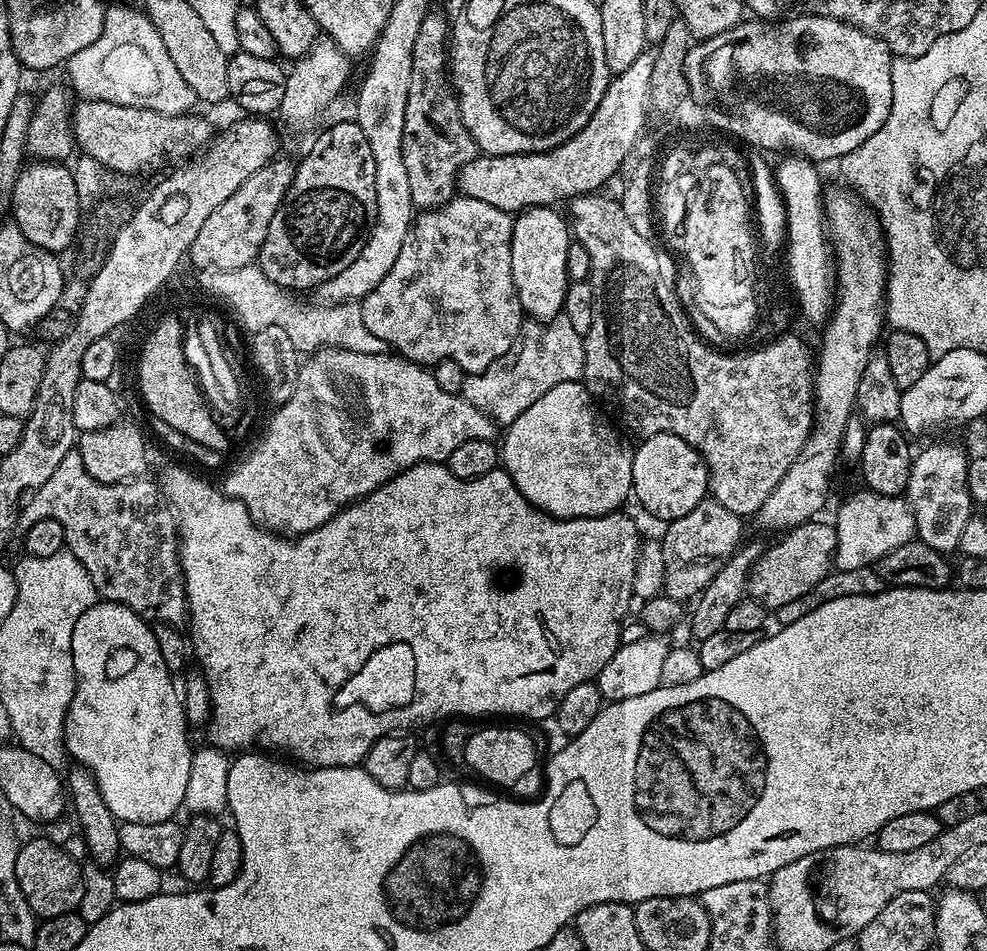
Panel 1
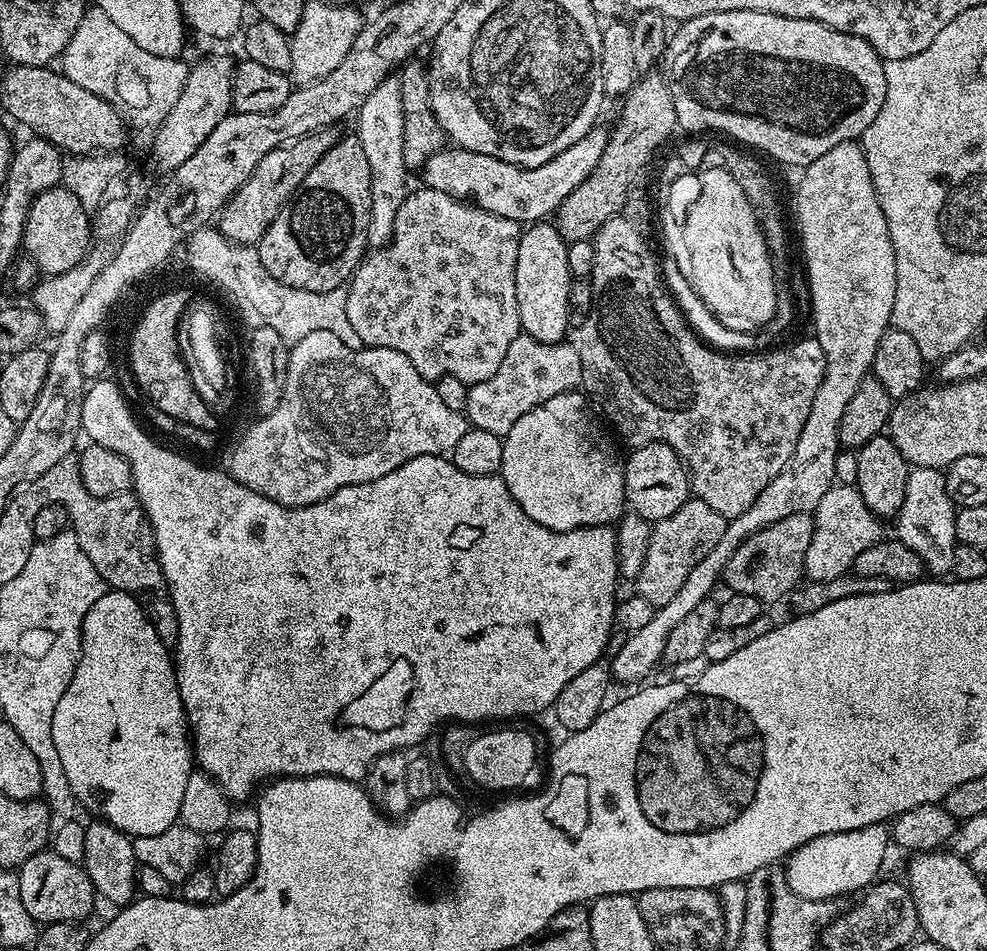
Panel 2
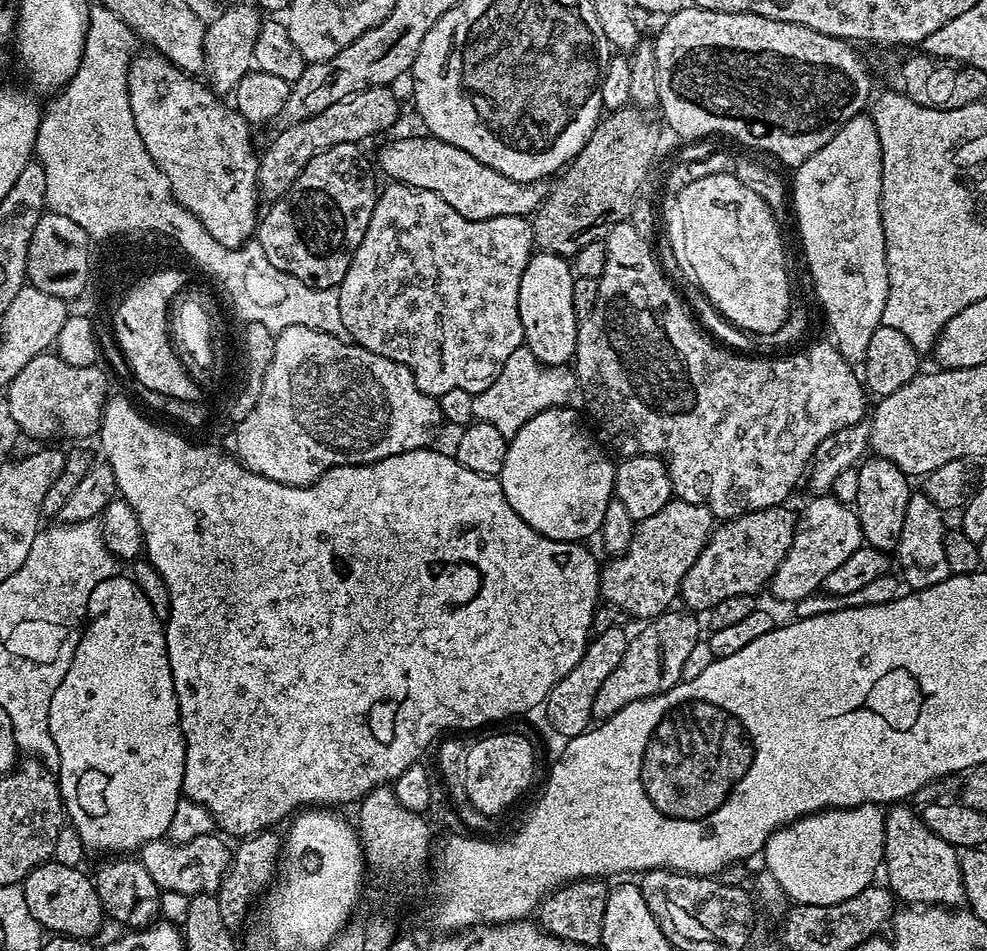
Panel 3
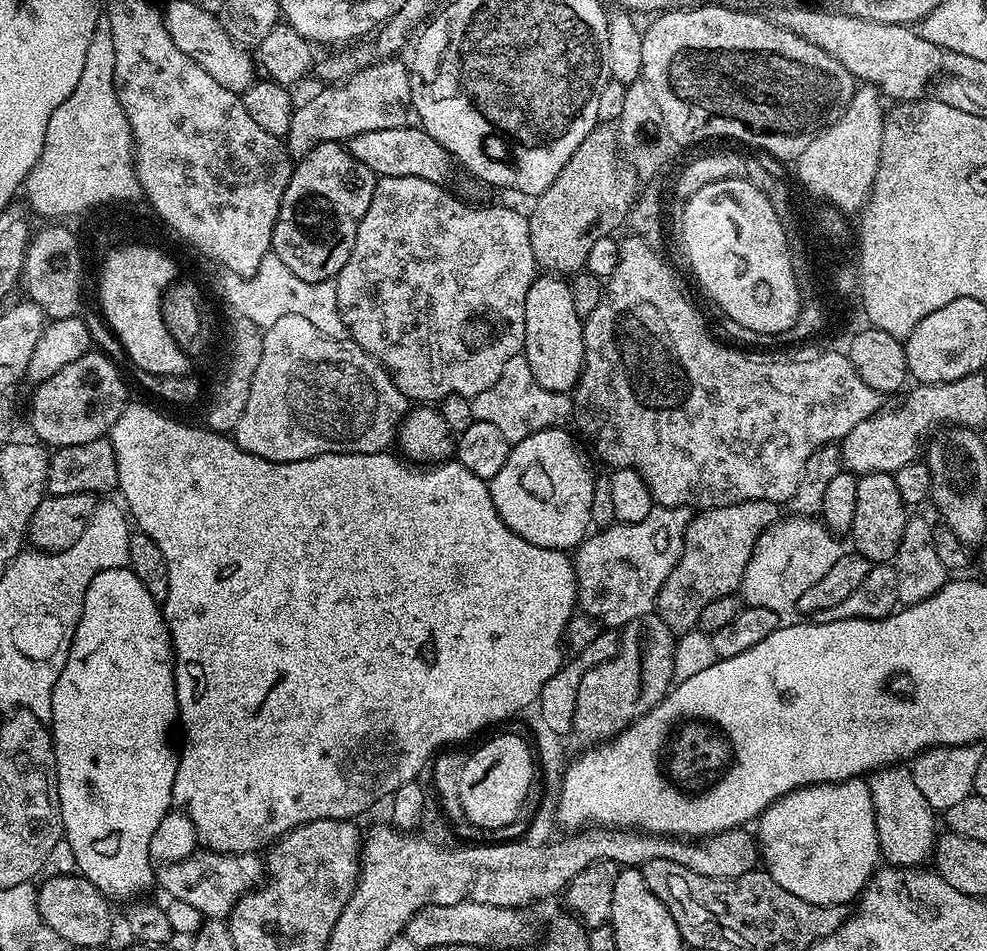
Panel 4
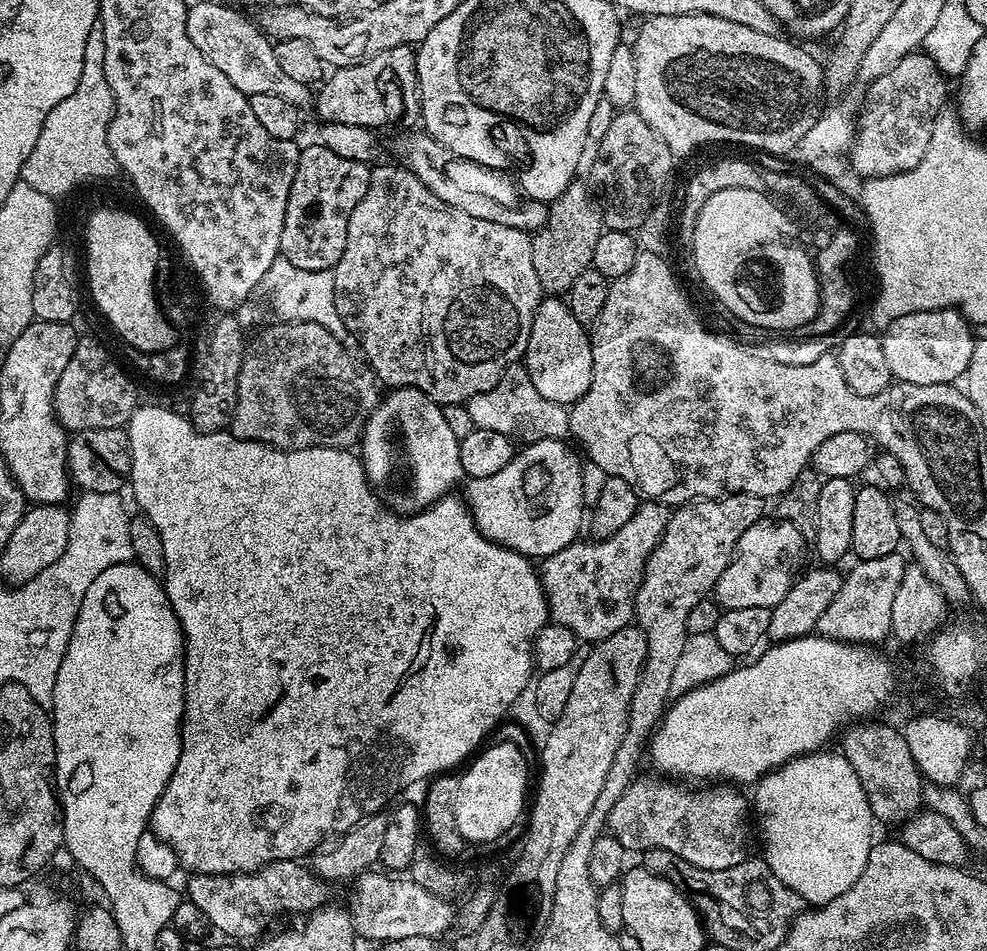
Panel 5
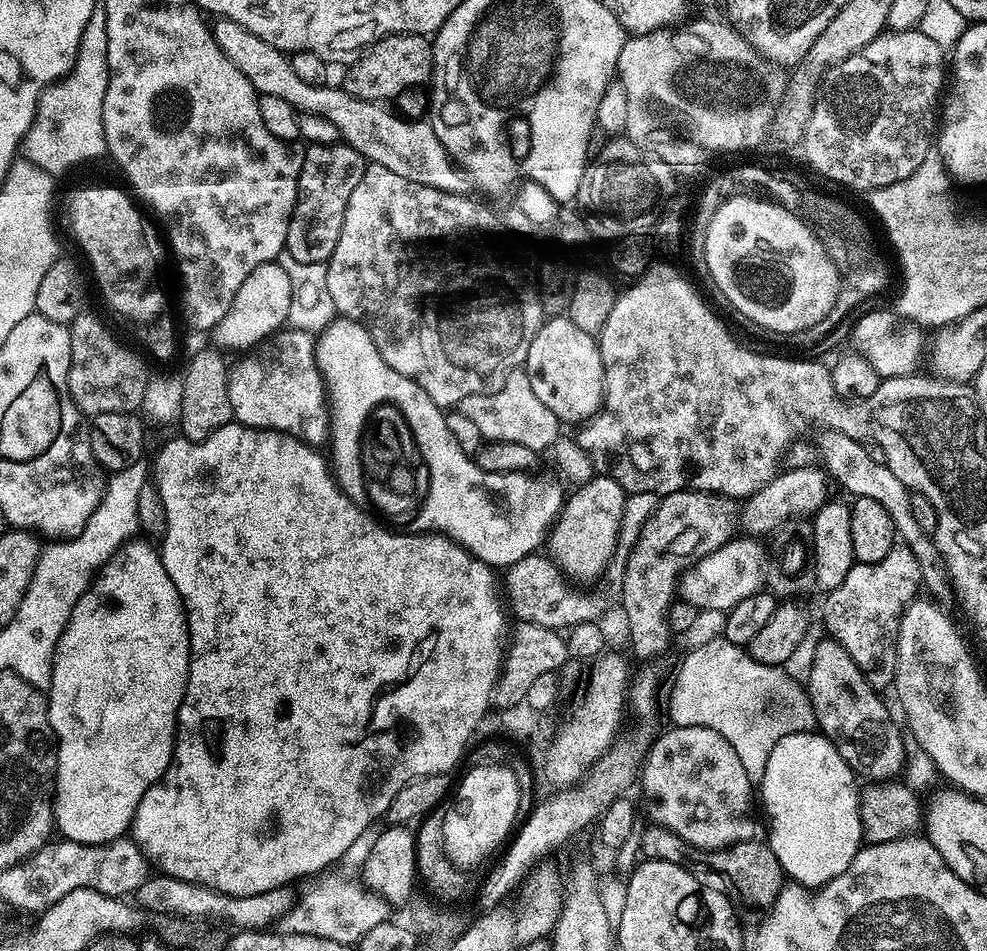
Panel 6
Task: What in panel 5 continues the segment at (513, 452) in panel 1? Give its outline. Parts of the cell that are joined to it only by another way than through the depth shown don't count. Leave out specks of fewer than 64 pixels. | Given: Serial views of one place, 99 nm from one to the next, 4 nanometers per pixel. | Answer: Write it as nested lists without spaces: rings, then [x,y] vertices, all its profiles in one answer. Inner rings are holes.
[[[536,440],[533,444],[524,444],[513,460],[502,466],[502,470],[498,470],[498,474],[490,474],[490,478],[467,481],[466,503],[471,508],[474,522],[484,537],[510,550],[521,552],[523,556],[529,558],[558,554],[558,550],[576,543],[581,535],[580,527],[583,524],[585,527],[586,524],[586,505],[582,498],[580,469],[582,460],[575,447],[572,449],[564,446],[566,446],[564,440]]]

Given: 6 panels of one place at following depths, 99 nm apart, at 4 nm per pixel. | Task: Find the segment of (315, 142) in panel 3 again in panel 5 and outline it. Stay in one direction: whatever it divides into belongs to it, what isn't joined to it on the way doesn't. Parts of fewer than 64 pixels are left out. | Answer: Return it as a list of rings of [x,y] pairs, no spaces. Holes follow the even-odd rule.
[[[409,45],[382,50],[382,54],[374,54],[374,58],[366,62],[337,68],[331,74],[332,77],[329,75],[319,85],[320,93],[314,96],[316,112],[321,121],[346,122],[350,126],[380,130],[383,124],[396,124],[399,120],[404,124],[412,124],[421,119],[416,54]]]

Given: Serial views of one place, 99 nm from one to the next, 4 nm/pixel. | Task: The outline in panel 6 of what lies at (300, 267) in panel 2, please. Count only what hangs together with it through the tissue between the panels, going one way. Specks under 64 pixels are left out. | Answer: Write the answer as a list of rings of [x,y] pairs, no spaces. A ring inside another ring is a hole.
[[[308,144],[303,149],[304,161],[298,178],[296,205],[286,234],[286,251],[298,262],[322,264],[334,254],[338,234],[342,234],[342,218],[346,218],[346,202],[358,187],[366,161],[349,144]]]

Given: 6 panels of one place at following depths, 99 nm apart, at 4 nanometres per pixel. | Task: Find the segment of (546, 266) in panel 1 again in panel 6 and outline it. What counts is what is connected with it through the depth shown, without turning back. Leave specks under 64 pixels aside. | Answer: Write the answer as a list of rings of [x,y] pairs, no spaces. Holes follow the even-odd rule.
[[[567,315],[548,316],[543,326],[534,334],[534,342],[530,342],[530,354],[524,359],[524,371],[530,378],[530,387],[534,389],[534,395],[542,402],[542,406],[550,409],[565,425],[579,425],[588,420],[594,413],[600,411],[604,403],[604,371],[602,370],[602,358],[597,337],[586,334],[579,326],[574,326]]]

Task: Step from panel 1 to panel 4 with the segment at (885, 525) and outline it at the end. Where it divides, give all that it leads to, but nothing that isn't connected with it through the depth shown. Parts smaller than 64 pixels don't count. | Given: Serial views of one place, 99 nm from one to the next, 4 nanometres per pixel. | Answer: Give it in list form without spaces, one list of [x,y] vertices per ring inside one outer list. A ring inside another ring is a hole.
[[[785,515],[760,533],[754,554],[742,574],[738,589],[745,605],[750,608],[774,610],[787,614],[800,603],[802,594],[818,582],[838,562],[842,555],[841,537],[829,530],[815,516]]]

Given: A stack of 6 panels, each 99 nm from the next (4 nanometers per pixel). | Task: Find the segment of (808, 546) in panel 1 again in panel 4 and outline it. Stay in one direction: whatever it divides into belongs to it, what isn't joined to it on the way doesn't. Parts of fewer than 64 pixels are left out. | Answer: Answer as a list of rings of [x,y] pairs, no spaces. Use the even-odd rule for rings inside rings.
[[[751,500],[730,506],[706,508],[693,515],[684,535],[684,549],[680,555],[680,561],[676,563],[674,570],[670,570],[670,578],[666,578],[666,582],[656,599],[655,611],[664,619],[666,626],[672,628],[673,633],[683,634],[695,629],[702,609],[709,602],[714,602],[714,598],[731,596],[739,589],[742,574],[754,554],[754,546],[758,542],[760,533],[775,524],[777,520],[781,519],[781,516],[781,505],[769,500]]]

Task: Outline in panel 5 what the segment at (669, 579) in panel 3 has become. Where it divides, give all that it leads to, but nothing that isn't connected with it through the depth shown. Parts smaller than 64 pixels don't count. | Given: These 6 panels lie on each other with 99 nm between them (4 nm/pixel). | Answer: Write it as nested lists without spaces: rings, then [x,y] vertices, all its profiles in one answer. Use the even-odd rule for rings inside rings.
[[[644,502],[637,507],[634,518],[614,534],[592,540],[577,539],[576,543],[543,557],[539,565],[540,581],[548,600],[548,613],[557,624],[568,627],[580,642],[597,642],[610,638],[618,630],[629,627],[634,620],[636,595],[642,586],[646,564],[653,550],[660,545],[670,512],[665,505]]]

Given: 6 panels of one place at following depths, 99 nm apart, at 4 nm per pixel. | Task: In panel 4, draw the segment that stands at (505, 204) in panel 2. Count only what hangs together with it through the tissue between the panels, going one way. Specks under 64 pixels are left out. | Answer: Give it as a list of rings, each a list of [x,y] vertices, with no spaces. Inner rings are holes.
[[[405,126],[394,130],[366,130],[366,134],[354,134],[346,141],[346,147],[362,166],[370,166],[377,178],[393,176],[394,178],[426,178],[426,182],[444,184],[447,176],[454,169],[454,161],[448,151],[430,134],[419,126]]]

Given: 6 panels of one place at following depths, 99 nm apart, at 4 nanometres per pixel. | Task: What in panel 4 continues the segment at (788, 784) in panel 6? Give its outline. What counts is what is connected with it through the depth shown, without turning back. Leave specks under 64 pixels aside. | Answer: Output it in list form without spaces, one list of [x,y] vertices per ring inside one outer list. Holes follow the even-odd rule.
[[[865,779],[811,784],[781,796],[758,818],[756,840],[765,871],[790,894],[814,905],[847,905],[863,891],[880,862],[873,798]]]

